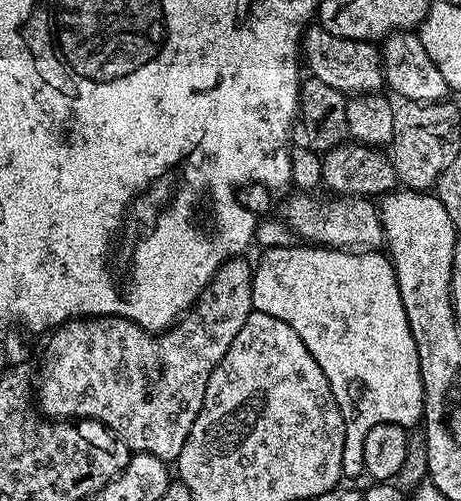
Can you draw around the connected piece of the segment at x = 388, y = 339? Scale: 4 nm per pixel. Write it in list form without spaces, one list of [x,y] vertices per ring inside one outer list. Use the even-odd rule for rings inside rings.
[[[296,243],[297,245],[273,245],[261,257],[261,262],[256,262],[253,271],[253,290],[251,291],[251,299],[253,300],[253,307],[256,312],[266,313],[267,315],[275,315],[275,319],[283,319],[291,327],[291,331],[295,331],[295,335],[299,335],[299,339],[303,339],[303,347],[307,347],[307,351],[311,351],[311,355],[315,359],[315,363],[319,363],[319,367],[323,371],[323,375],[327,375],[327,383],[331,383],[331,395],[335,395],[335,403],[339,403],[339,415],[343,415],[343,467],[342,474],[349,475],[352,471],[353,465],[355,469],[355,459],[360,459],[363,455],[363,439],[367,439],[367,431],[371,431],[371,427],[375,427],[375,423],[395,423],[396,425],[403,425],[406,427],[417,427],[422,424],[425,416],[425,396],[423,395],[423,379],[419,371],[419,351],[415,347],[415,339],[411,335],[411,327],[407,323],[407,311],[403,311],[403,303],[399,295],[399,283],[397,276],[393,270],[393,262],[389,260],[388,256],[381,251],[350,251],[340,247],[326,247],[323,245],[315,245],[312,243]]]

